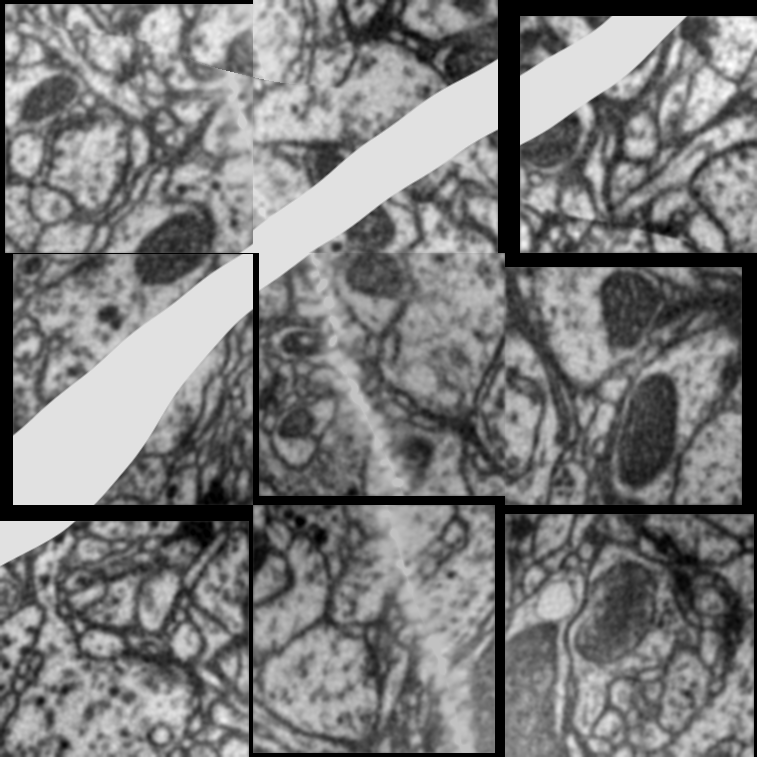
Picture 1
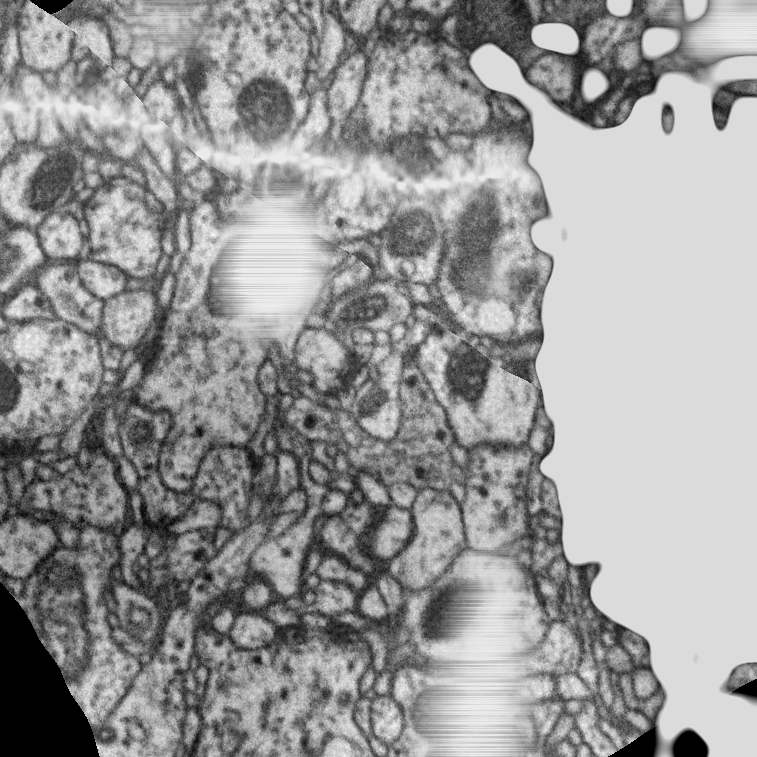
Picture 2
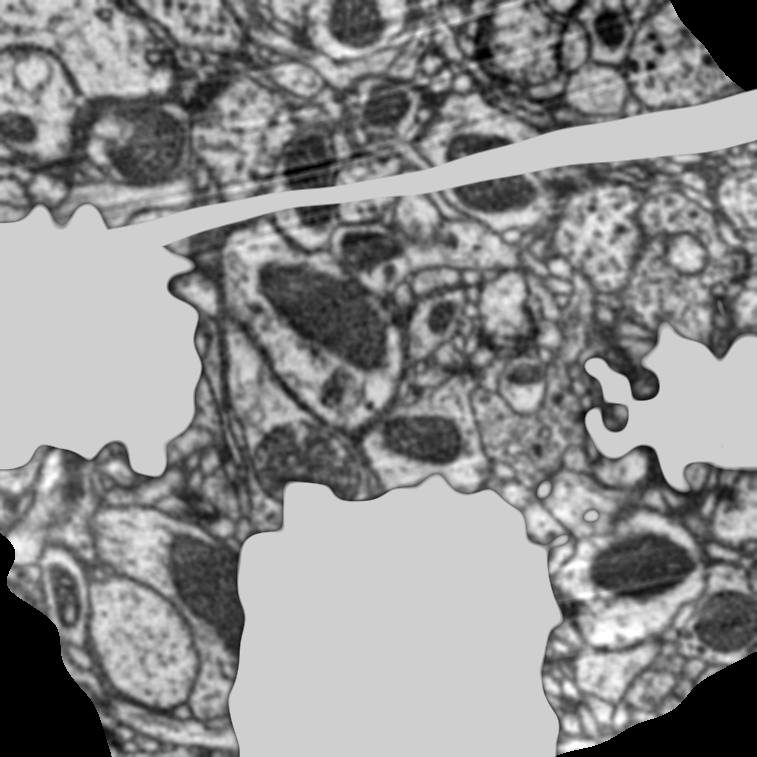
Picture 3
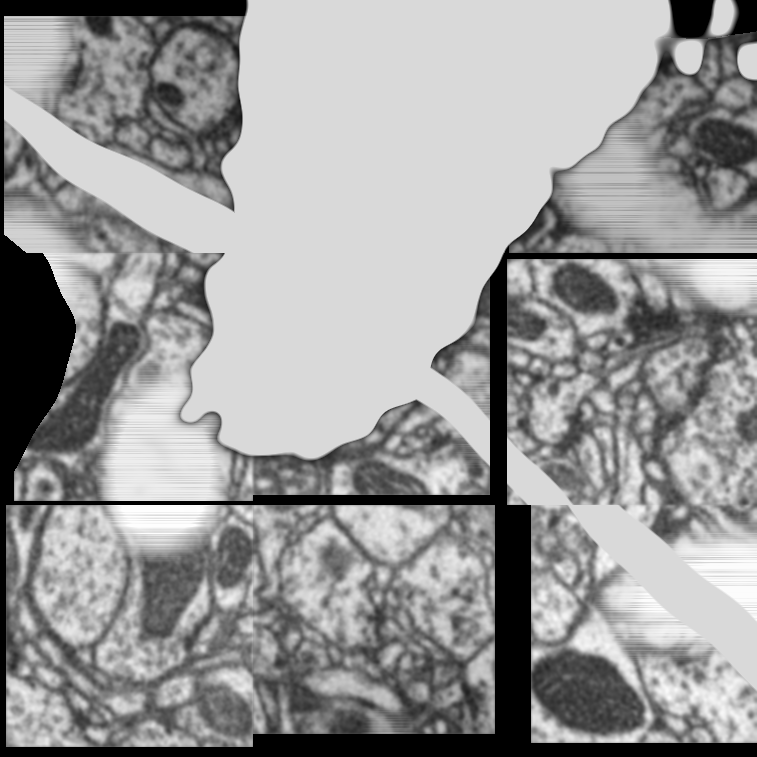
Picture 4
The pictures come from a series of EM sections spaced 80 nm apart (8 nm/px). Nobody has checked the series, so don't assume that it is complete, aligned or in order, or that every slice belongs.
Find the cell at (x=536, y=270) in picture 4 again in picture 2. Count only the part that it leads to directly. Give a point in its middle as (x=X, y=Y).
(x=212, y=342)

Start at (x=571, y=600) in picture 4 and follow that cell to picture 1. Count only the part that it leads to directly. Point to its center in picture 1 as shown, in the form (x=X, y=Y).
(x=266, y=629)

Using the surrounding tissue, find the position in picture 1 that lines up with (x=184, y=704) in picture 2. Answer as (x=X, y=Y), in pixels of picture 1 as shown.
(x=8, y=682)

